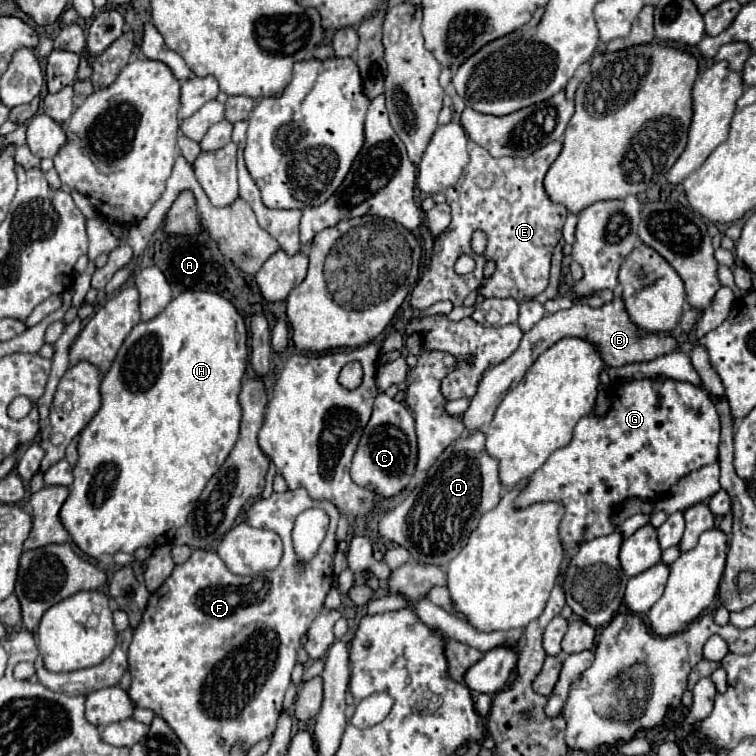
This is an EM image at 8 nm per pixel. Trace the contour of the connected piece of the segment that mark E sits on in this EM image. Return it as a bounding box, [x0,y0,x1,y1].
[410,141,568,309]

